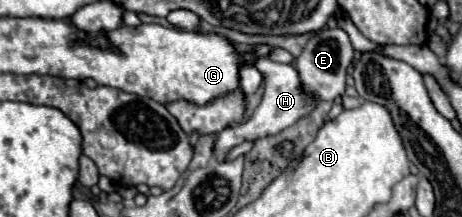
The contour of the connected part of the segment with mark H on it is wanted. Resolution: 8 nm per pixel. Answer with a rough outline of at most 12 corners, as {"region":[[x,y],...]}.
{"region":[[291,64],[255,66],[265,94],[253,118],[217,134],[215,156],[275,136],[311,114],[317,98]]}

